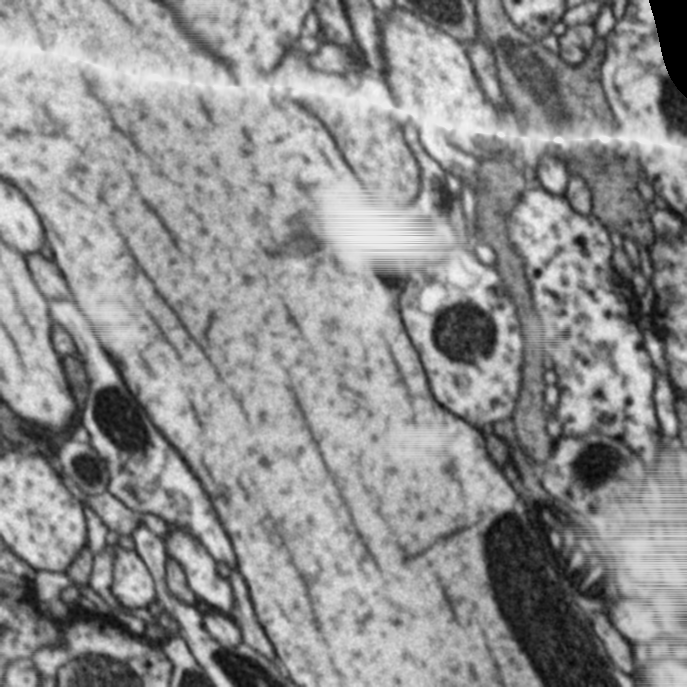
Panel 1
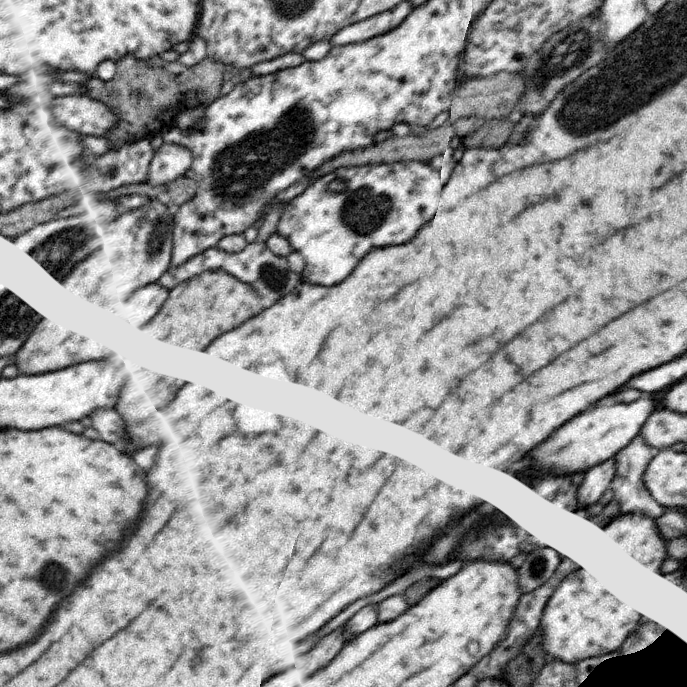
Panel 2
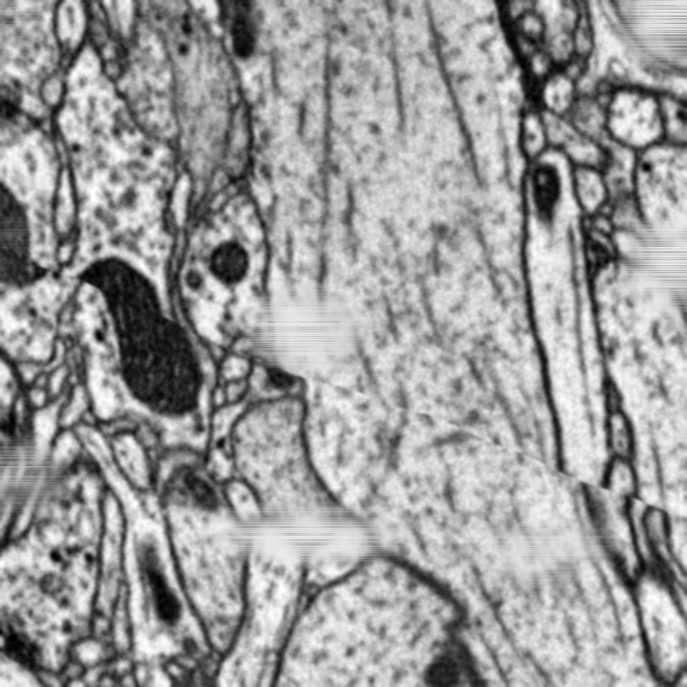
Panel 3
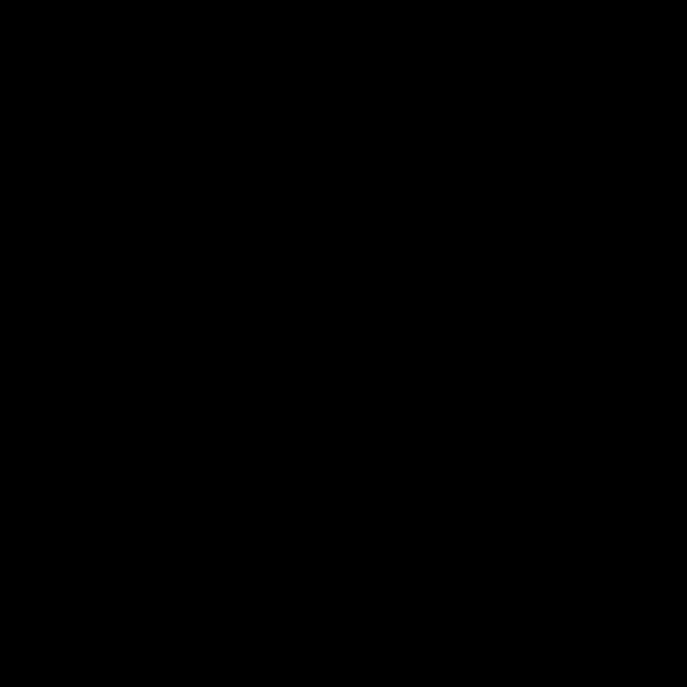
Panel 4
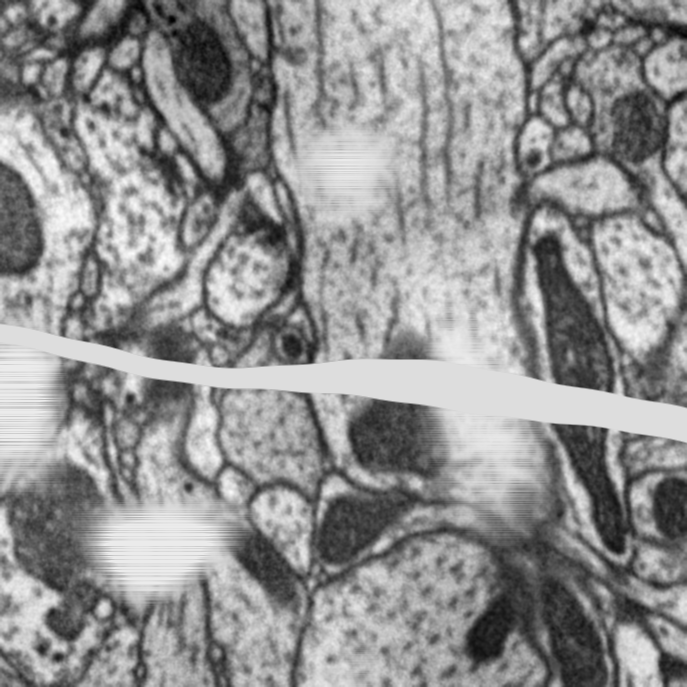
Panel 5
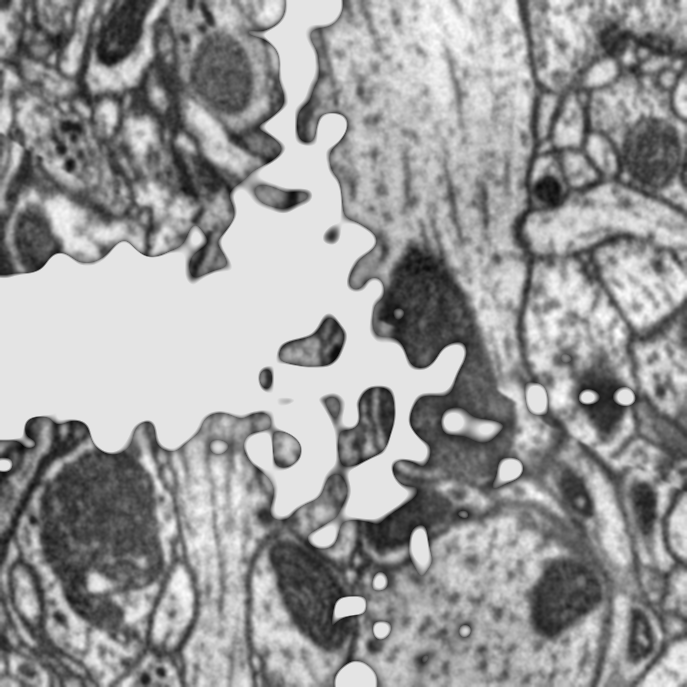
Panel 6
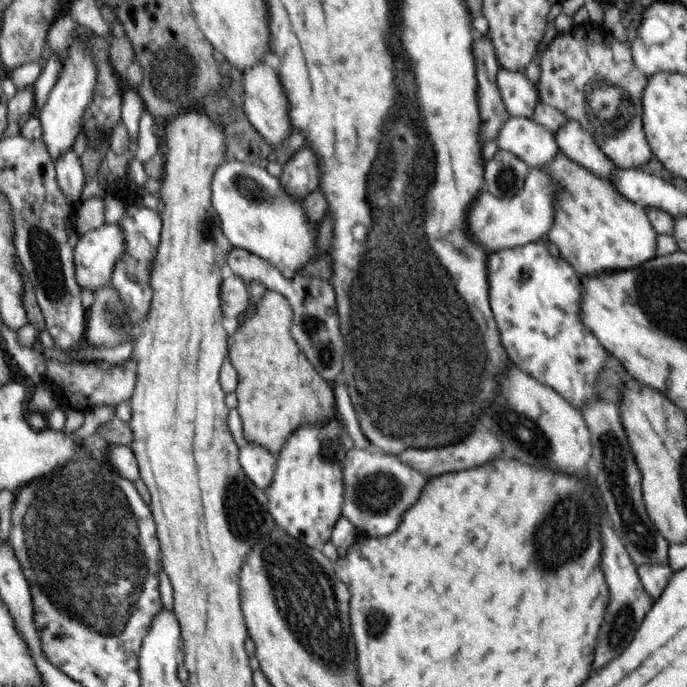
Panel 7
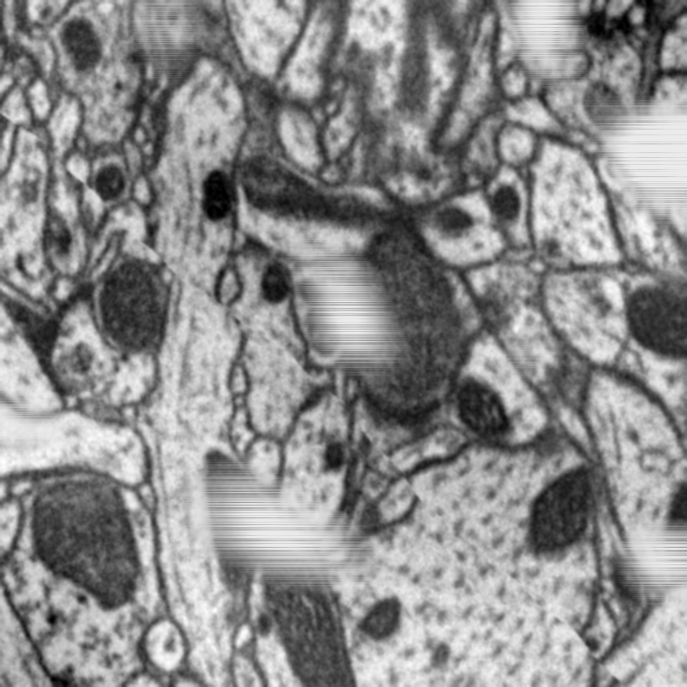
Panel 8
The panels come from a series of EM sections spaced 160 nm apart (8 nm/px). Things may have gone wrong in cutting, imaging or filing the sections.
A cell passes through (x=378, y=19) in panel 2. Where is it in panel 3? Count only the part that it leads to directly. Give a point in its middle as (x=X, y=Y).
(x=64, y=212)

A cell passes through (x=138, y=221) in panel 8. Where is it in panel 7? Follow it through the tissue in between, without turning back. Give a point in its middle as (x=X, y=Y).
(x=97, y=252)

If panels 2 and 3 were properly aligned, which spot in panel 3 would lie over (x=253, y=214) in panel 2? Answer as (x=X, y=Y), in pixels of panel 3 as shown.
(x=201, y=375)

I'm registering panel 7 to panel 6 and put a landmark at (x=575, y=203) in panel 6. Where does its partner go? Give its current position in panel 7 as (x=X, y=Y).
(x=540, y=179)

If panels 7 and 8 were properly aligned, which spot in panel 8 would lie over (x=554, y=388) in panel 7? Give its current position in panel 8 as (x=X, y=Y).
(x=540, y=396)

